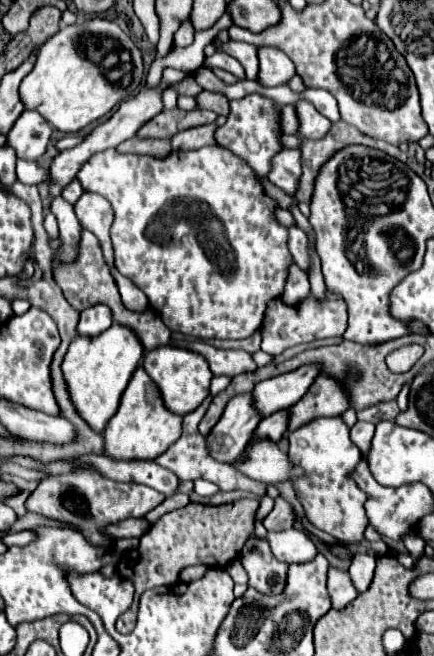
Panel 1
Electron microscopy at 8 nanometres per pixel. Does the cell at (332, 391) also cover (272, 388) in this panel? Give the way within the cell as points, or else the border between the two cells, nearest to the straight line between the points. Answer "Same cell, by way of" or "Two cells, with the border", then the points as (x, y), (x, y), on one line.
Two cells, with the border (289, 409), (303, 398), (303, 395), (309, 391), (315, 379), (322, 375), (322, 373)

